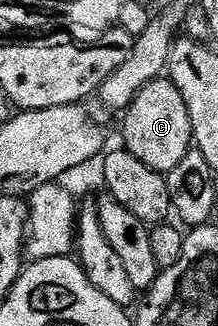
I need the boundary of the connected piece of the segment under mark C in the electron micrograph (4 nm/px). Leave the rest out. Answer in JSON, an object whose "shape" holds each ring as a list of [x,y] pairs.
{"shape":[[[159,77],[151,81],[130,102],[124,118],[126,120],[122,123],[122,135],[126,138],[125,150],[140,157],[140,161],[144,161],[144,165],[148,165],[153,171],[167,173],[188,156],[194,143],[192,121],[188,117],[188,105],[184,105],[184,97],[180,97],[176,85],[169,78]]]}

